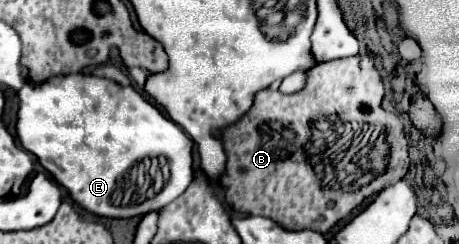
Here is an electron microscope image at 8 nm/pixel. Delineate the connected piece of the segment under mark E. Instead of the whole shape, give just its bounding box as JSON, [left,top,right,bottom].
[16,72,192,218]

